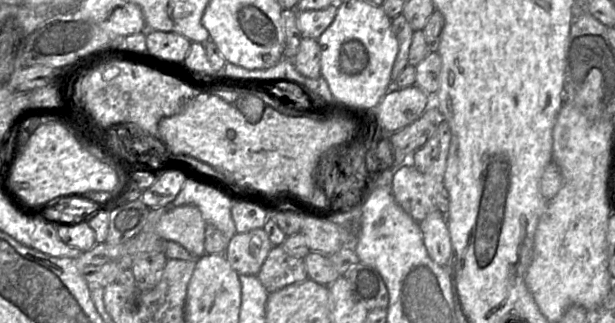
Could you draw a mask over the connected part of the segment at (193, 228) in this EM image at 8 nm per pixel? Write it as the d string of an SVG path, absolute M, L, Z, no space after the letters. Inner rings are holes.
M186 204L170 208L156 225L156 233L163 240L173 241L184 247L195 259L205 254L204 221L200 210Z

